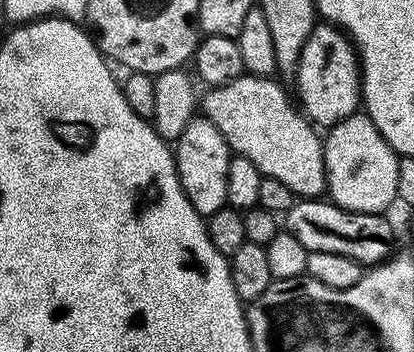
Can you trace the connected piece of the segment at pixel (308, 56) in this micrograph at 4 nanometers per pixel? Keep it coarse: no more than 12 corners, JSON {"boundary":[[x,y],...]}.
{"boundary":[[318,23],[295,83],[314,125],[354,115],[362,98],[352,40]]}

